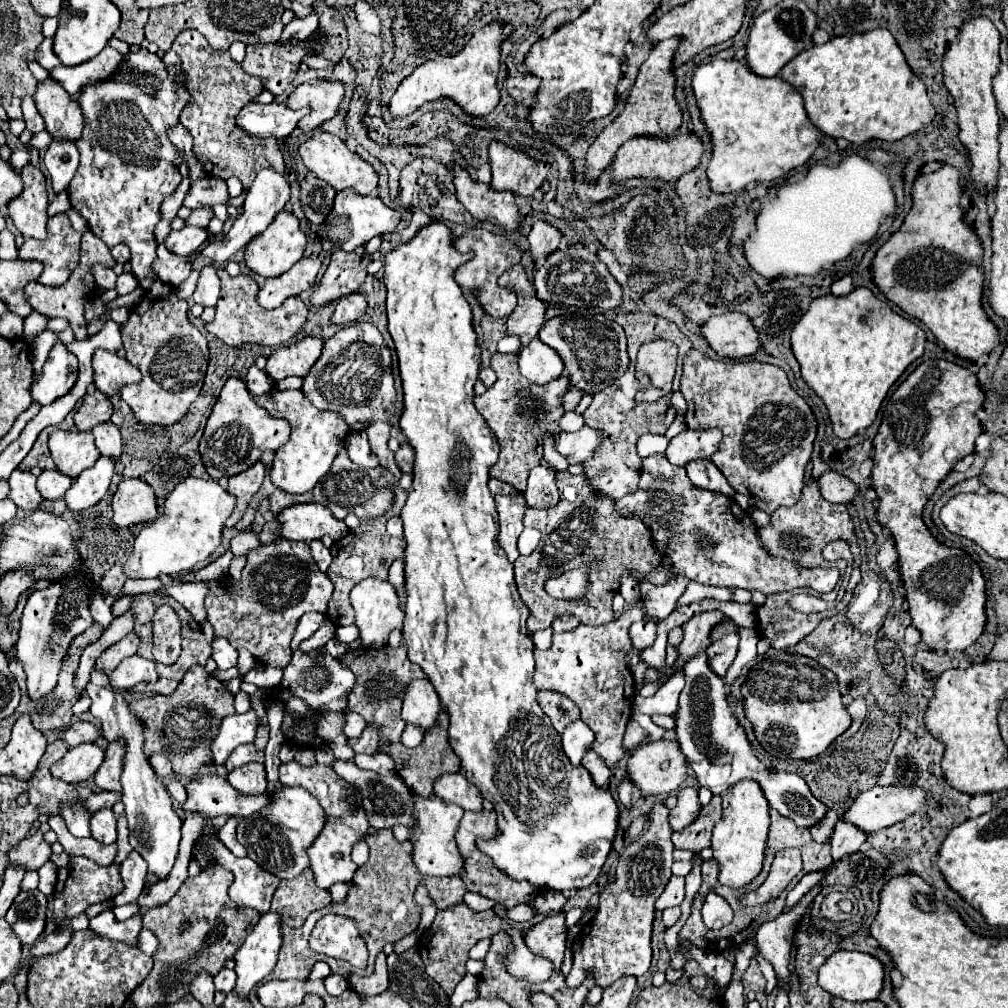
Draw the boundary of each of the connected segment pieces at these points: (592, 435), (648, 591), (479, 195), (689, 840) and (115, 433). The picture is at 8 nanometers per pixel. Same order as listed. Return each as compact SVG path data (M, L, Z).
M589 426L577 432L561 432L555 438L555 450L567 458L569 464L581 464L587 460L601 442L601 434Z
M673 576L665 586L653 586L649 582L641 582L639 592L647 614L653 620L667 618L675 610L677 600L683 596L687 584L689 580L685 576Z
M453 166L453 174L457 200L471 216L475 216L475 220L491 222L505 232L513 232L519 228L521 216L511 192L495 192L489 188L489 184L475 182L461 166Z
M713 796L711 802L701 808L693 824L689 824L689 828L673 832L671 840L675 848L701 852L703 848L711 846L711 830L719 818L721 818L721 796Z
M103 422L93 428L95 446L101 456L119 458L121 456L121 434L113 422Z

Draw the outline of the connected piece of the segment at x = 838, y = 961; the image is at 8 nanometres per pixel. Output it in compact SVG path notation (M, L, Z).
M837 950L819 968L819 986L825 988L825 992L829 992L831 996L843 998L849 1002L875 1000L883 986L883 964L877 958L873 958L871 954Z

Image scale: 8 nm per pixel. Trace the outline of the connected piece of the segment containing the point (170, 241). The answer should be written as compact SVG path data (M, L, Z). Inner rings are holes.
M185 226L179 232L169 232L165 238L165 248L177 256L189 256L195 252L205 240L209 238L209 232L205 228L197 226Z

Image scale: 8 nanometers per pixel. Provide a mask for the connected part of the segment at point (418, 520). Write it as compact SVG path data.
M433 222L427 228L419 230L417 236L413 240L409 240L407 244L401 244L397 248L393 248L391 252L385 254L385 286L387 286L387 328L389 334L395 342L395 352L397 352L397 360L399 360L399 374L401 374L401 386L403 386L403 414L399 418L399 428L401 432L407 436L411 448L415 450L415 464L413 464L413 484L407 492L407 502L399 514L399 518L403 520L403 532L405 532L405 622L403 622L403 644L407 646L407 656L411 662L419 664L421 670L425 672L427 680L433 684L433 688L437 690L443 708L449 714L449 744L453 748L453 752L457 752L459 760L461 760L461 770L465 772L465 778L479 788L481 796L489 802L493 802L493 810L497 814L497 836L491 840L481 840L477 838L477 848L481 852L485 852L497 870L505 872L509 878L513 880L527 880L529 884L533 884L535 888L549 888L549 890L579 890L579 888L587 888L601 872L607 854L611 852L611 844L615 838L615 830L617 830L617 816L619 816L619 808L617 802L611 798L611 794L607 790L601 790L593 784L589 772L585 772L585 768L577 768L569 762L569 758L565 756L563 748L561 748L561 736L555 732L549 716L545 716L545 712L541 710L541 706L537 704L537 688L533 684L533 672L535 672L535 660L533 660L533 642L531 636L525 634L525 620L527 620L527 608L523 604L523 600L519 598L519 592L515 588L515 580L513 580L513 564L507 560L505 552L501 550L499 542L497 542L497 510L495 510L495 502L493 496L487 488L487 480L489 480L489 468L497 462L497 440L493 436L493 432L489 430L489 426L485 424L485 420L481 418L481 414L477 414L475 406L473 406L473 384L477 382L477 374L479 374L479 364L481 364L481 350L477 346L477 338L471 326L471 308L461 292L461 288L457 286L457 282L453 280L453 272L465 264L469 260L469 254L459 254L453 248L453 236L451 230L441 224L441 222Z

